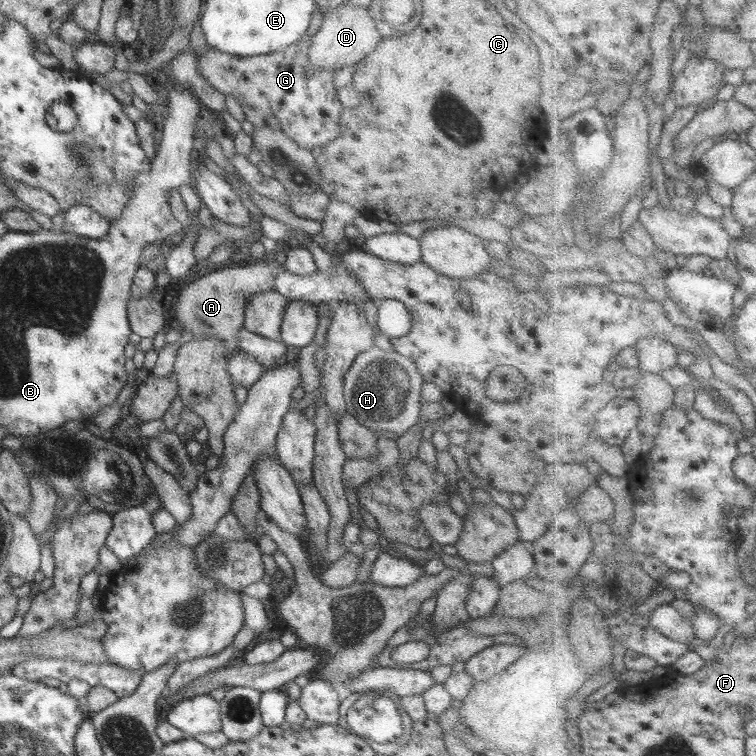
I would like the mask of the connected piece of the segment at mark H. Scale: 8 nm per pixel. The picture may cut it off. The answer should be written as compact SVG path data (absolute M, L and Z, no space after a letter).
M375 345L356 357L344 380L347 412L360 424L375 431L390 430L401 435L421 421L420 390L425 380L411 358L382 351Z

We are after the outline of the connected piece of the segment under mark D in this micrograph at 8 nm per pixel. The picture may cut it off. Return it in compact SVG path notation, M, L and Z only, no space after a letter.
M344 1L340 7L334 8L324 15L320 30L312 38L312 44L307 51L312 67L318 69L342 69L354 67L366 58L378 46L382 35L376 29L376 21L369 8L353 7Z

